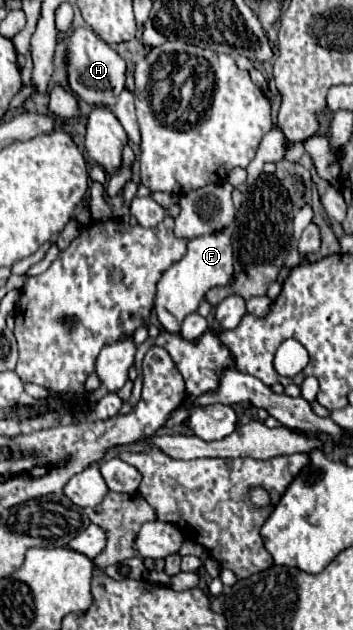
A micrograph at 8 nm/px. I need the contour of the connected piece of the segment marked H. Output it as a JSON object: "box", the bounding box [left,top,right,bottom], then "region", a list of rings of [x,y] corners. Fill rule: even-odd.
{"box":[66,27,126,107],"region":[[[78,27],[72,29],[68,35],[66,45],[66,79],[72,93],[86,101],[92,107],[114,107],[118,95],[126,87],[126,63],[124,59],[106,43],[102,41],[92,29]]]}

